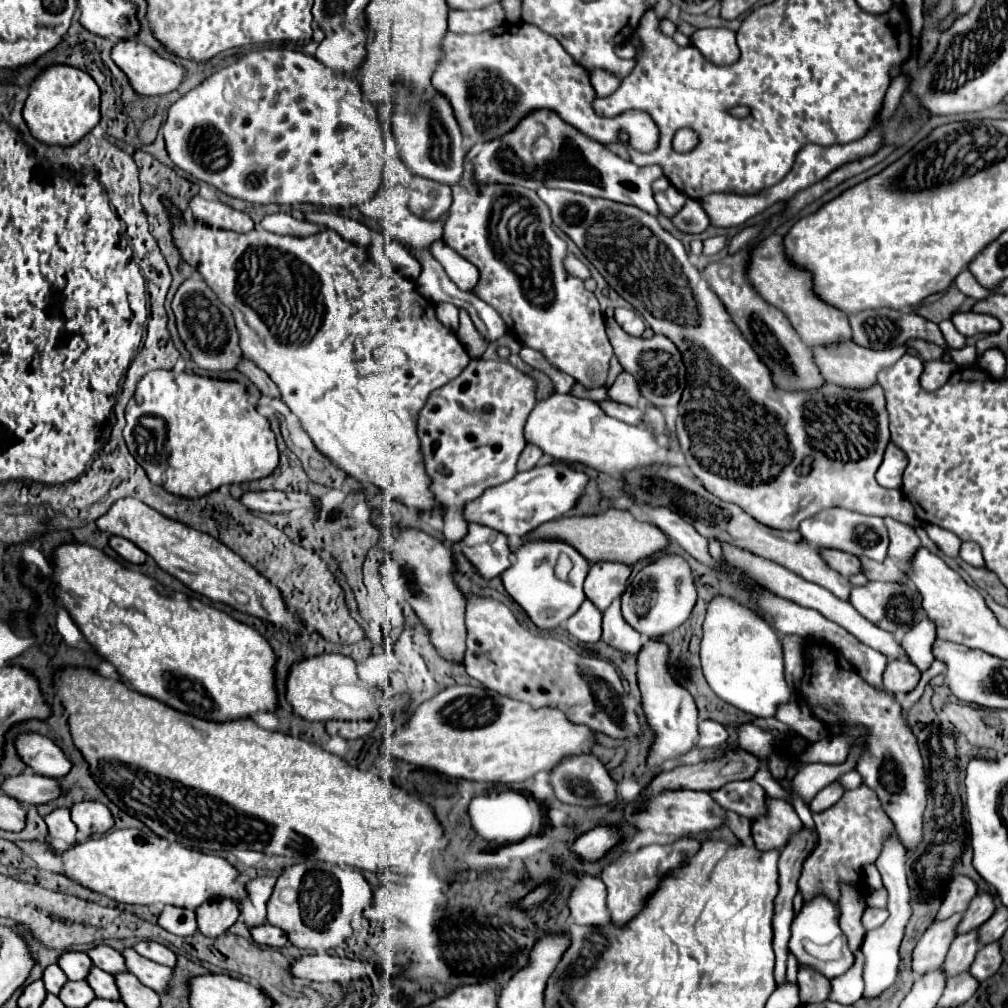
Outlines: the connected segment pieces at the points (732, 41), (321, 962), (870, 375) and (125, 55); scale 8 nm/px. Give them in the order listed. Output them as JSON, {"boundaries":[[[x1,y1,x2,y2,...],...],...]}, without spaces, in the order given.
{"boundaries":[[[705,28,695,31,690,40,706,60,712,64,734,64,740,56,736,43,736,32,727,28]],[[308,954,290,966,290,974,310,982,352,982,364,976,372,976,374,964,338,958,330,954]],[[846,340,836,346,814,348,814,360,816,360,816,366,820,368,822,376,830,384,838,384,840,388,862,390,862,388,872,388,874,384,878,384,878,372,884,370,886,366,892,366,894,362,898,362,904,356,904,352,906,352,906,346,896,346,890,350,870,350,870,348,862,348,862,346,854,344,852,340]],[[120,40,112,48,112,58,128,76,132,88,142,96,168,94,184,80,182,66,136,40]]]}

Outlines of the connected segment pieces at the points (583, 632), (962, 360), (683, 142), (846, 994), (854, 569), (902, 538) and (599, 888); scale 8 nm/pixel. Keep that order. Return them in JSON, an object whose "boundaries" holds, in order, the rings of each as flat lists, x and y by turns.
{"boundaries":[[[584,600,584,604,578,608,578,612,574,616,568,618,566,622,566,630,578,638,580,642,588,642,588,644,596,644,602,636,602,614,598,608,594,608,594,604,590,600]],[[968,344,968,346,960,348,960,350,954,350,954,348,948,346,948,354,952,356,952,360,954,360,958,366,970,366,970,364,976,360,976,350,972,350,972,348,974,348,972,344]],[[680,130,678,134,674,135,674,146,676,150,692,150,698,144,696,134,692,134,692,130]],[[859,948,856,952,854,966,846,974,830,980,830,984,832,984,830,1000,842,1002,842,1004,854,1004,858,998,862,998,862,992,864,992,862,960,864,960,864,956,862,956,862,950]],[[822,550,822,558,830,564,830,568,834,568,838,574,850,578,858,572,862,572,862,566,860,566,860,558,856,556,850,556,846,552,834,552,834,550]],[[884,518,884,524,886,524,888,536,890,536,888,556,892,560,896,560,902,568,906,568,906,564,912,558,912,554,920,546,920,538,916,536,914,528,910,528,908,524,902,524,902,522,894,520,894,518]],[[582,876,570,896,570,912,576,924,612,924,606,906,606,886,600,878]]]}

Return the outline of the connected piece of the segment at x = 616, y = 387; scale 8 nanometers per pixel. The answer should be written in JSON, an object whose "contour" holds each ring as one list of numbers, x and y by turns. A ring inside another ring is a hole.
{"contour":[[620,372,616,382,610,386,610,398,614,402,620,402,620,404,638,406,640,392,638,392,638,382,634,380,634,376,630,376,628,372]]}

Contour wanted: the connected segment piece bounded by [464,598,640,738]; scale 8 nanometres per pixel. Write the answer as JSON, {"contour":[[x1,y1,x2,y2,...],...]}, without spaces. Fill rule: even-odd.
{"contour":[[472,598,466,604,466,672,480,680,488,690,496,690,514,700,528,702,532,708,560,708,572,722,586,724,612,738,640,734,640,722,626,718,628,694,614,664,574,652,558,638,534,636,524,630,514,614,496,600],[602,682,602,696,594,694,594,684]]}

